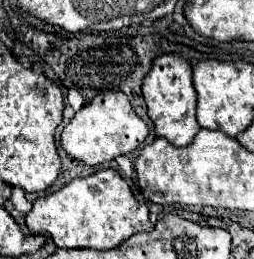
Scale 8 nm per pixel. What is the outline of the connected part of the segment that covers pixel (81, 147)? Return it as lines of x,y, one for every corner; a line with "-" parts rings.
107,91
93,97
87,105
83,105
75,117
61,131
61,147
67,155
85,165
101,165
113,161
119,155
129,155
145,143
149,127
143,119
137,117
127,97
121,91

